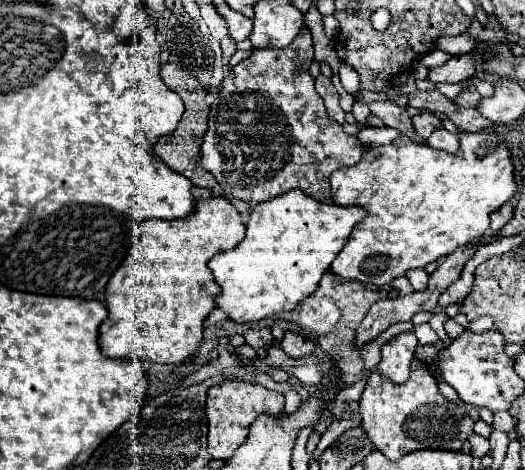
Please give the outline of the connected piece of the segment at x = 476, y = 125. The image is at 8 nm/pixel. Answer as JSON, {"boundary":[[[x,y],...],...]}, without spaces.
{"boundary":[[[470,108],[470,110],[458,110],[454,114],[448,116],[460,130],[468,130],[468,132],[476,132],[476,130],[490,130],[492,124],[488,120],[484,120],[478,110]]]}

